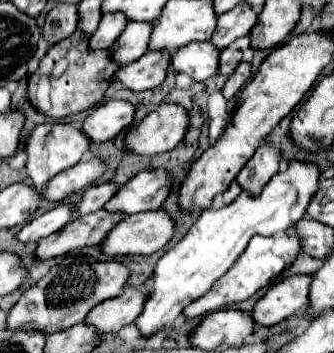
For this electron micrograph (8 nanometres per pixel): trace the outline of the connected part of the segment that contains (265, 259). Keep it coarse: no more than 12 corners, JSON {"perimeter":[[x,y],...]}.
{"perimeter":[[296,233],[254,235],[184,317],[250,299],[302,251]]}

